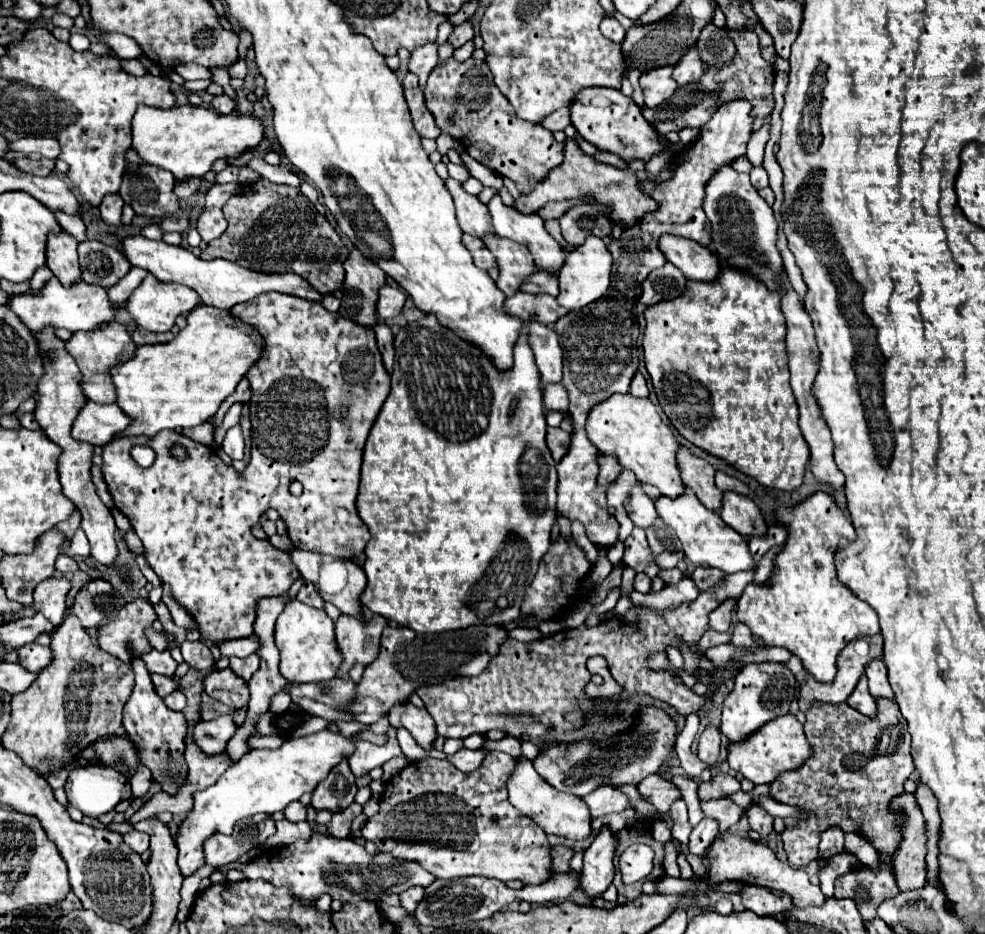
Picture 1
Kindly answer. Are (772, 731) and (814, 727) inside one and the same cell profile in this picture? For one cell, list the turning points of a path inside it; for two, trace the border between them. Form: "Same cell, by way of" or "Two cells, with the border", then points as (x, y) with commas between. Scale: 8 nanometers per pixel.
Two cells, with the border (770, 784), (781, 772), (802, 766), (803, 762), (811, 755), (811, 745), (808, 745), (808, 740), (804, 733), (804, 725)

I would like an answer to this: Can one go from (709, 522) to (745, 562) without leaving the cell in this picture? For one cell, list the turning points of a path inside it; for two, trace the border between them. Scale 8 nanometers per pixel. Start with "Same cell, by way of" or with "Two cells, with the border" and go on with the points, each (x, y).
Same cell, by way of (715, 535), (725, 559)

